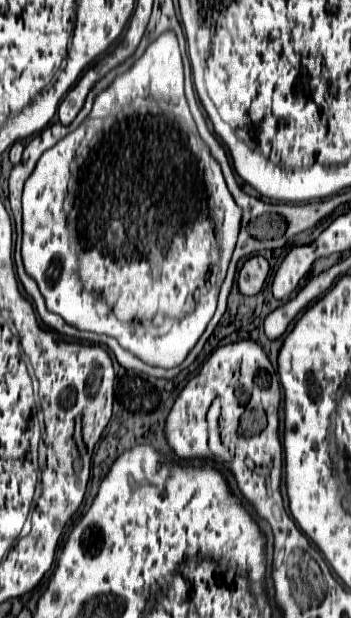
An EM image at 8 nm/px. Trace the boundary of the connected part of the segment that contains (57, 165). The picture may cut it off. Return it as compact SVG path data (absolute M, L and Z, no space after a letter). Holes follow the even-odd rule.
M165 32L149 44L129 72L117 76L115 82L96 97L85 128L67 134L53 148L43 152L23 190L23 264L27 274L37 280L41 294L45 294L49 310L79 330L115 336L125 350L131 350L151 366L163 368L173 368L185 360L213 316L219 286L226 276L241 222L241 210L237 210L225 186L221 168L215 170L217 162L211 162L209 148L199 140L195 122L185 106L184 92L177 38L173 32ZM83 136L90 137L90 142L99 139L99 144L89 150L81 166L71 165ZM67 180L69 198L65 200ZM161 238L165 238L165 246L159 246Z

